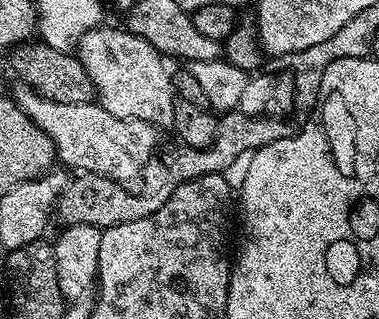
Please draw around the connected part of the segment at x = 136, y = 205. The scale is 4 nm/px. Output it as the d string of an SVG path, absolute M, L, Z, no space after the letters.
M79 173L78 178L74 177L69 181L64 193L58 198L58 204L55 207L55 215L58 221L62 221L63 225L70 225L72 223L88 223L97 227L98 229L106 229L108 227L115 227L118 224L128 224L129 221L144 219L145 216L150 216L163 207L163 204L170 198L171 187L158 186L154 190L146 190L140 194L134 194L126 189L118 187L113 178L104 177L98 173Z

